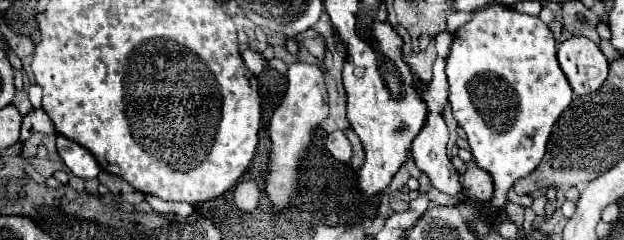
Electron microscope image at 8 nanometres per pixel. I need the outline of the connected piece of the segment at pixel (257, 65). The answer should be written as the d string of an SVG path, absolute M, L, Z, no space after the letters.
M245 50L243 54L243 62L245 62L245 66L253 72L253 74L259 74L265 66L267 66L267 60L261 56L261 54L257 54L257 52L253 52L253 50Z

